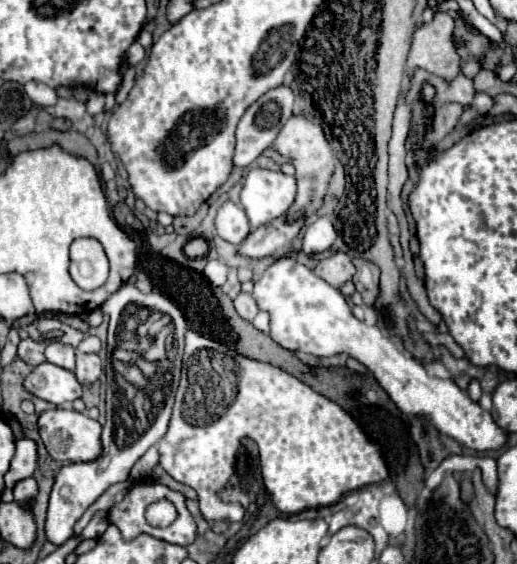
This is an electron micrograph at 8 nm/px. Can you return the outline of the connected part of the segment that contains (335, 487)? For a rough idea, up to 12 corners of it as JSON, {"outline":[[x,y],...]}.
{"outline":[[187,332],[159,464],[201,514],[243,438],[283,514],[387,478],[337,402]]}

